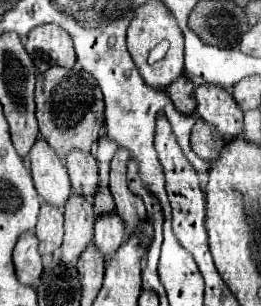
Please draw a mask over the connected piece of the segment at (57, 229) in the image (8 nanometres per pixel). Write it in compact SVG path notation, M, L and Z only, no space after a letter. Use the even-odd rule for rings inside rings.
M44 201L40 207L38 225L34 229L40 239L40 253L52 253L62 245L62 235L64 235L62 223L64 223L62 209Z

